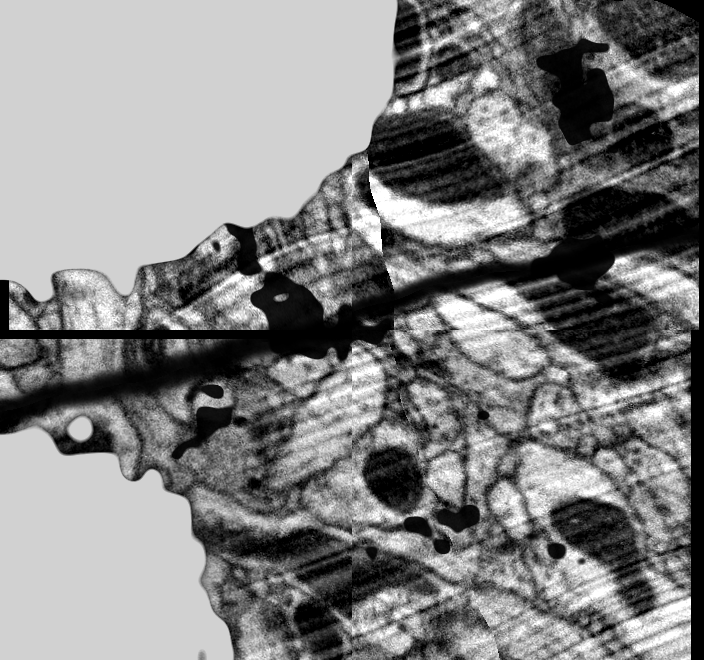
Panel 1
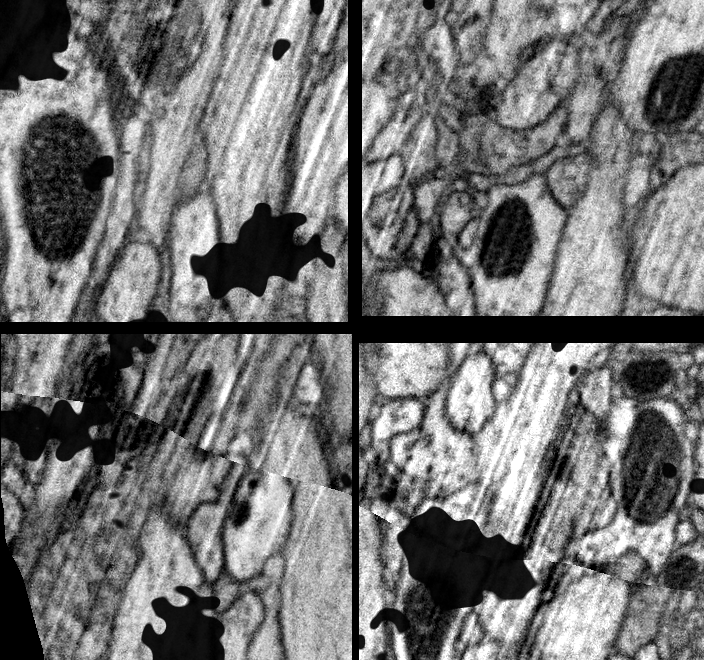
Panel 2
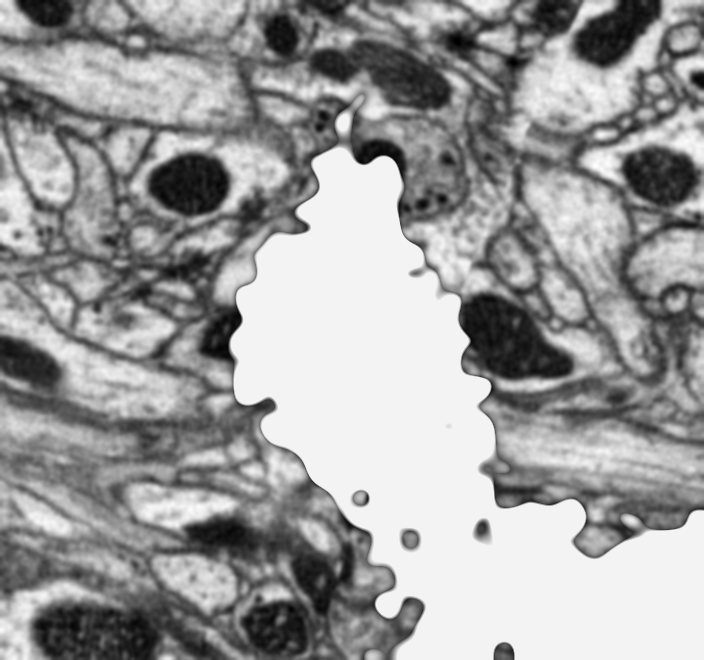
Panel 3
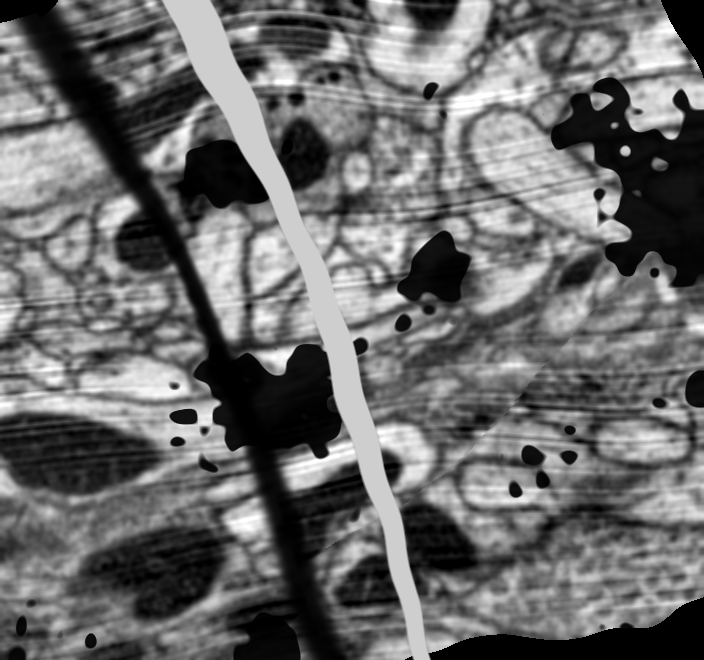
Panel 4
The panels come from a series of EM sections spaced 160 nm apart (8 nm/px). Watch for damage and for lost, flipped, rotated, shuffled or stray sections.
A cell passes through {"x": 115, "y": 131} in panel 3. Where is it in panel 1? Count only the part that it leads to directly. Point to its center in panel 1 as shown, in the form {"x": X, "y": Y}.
{"x": 443, "y": 476}

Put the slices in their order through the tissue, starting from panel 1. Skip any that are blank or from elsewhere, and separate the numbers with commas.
1, 4, 3, 2

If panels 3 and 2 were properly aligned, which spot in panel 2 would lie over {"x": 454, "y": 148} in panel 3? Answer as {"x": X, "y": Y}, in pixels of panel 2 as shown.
{"x": 594, "y": 532}

